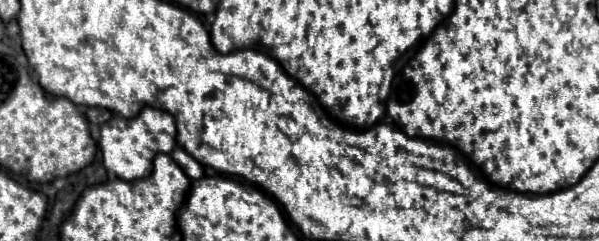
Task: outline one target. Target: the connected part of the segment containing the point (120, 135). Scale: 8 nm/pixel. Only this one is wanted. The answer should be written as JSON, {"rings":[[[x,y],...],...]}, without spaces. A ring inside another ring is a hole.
{"rings":[[[144,107],[136,117],[112,117],[100,127],[98,146],[103,165],[111,176],[132,181],[146,177],[152,171],[152,159],[156,153],[170,153],[176,147],[176,123],[166,111]]]}

